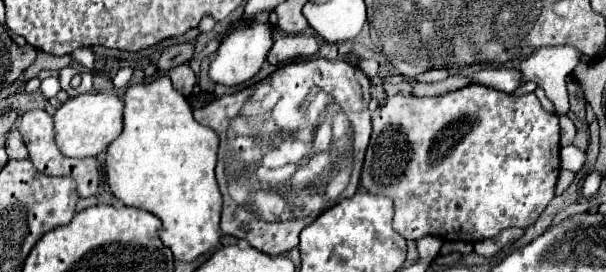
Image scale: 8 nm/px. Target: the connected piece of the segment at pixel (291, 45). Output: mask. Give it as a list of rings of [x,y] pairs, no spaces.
[[[298,34],[298,36],[280,36],[274,40],[274,46],[268,54],[270,64],[282,64],[294,58],[314,56],[318,50],[318,42],[314,36]]]

